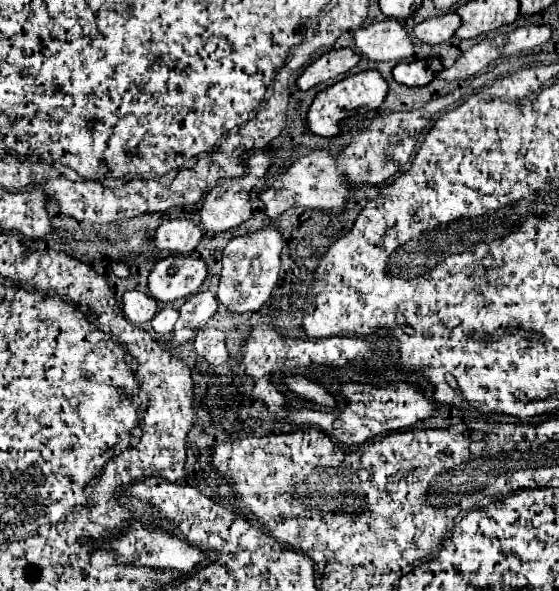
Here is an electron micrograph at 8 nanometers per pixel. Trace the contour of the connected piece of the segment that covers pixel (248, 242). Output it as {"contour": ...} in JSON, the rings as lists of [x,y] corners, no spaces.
{"contour":[[[266,223],[264,229],[258,229],[254,233],[234,237],[224,247],[224,255],[222,255],[222,277],[218,287],[220,303],[234,313],[258,311],[268,301],[278,281],[282,245],[284,245],[282,235],[278,229],[272,227],[272,223]]]}

